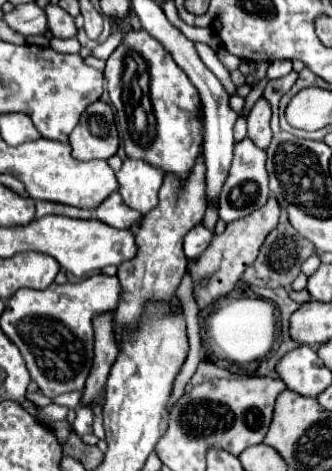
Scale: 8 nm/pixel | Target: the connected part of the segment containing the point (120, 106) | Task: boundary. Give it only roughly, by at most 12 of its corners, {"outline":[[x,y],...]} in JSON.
{"outline":[[129,29],[105,81],[127,157],[185,177],[203,143],[187,73]]}

